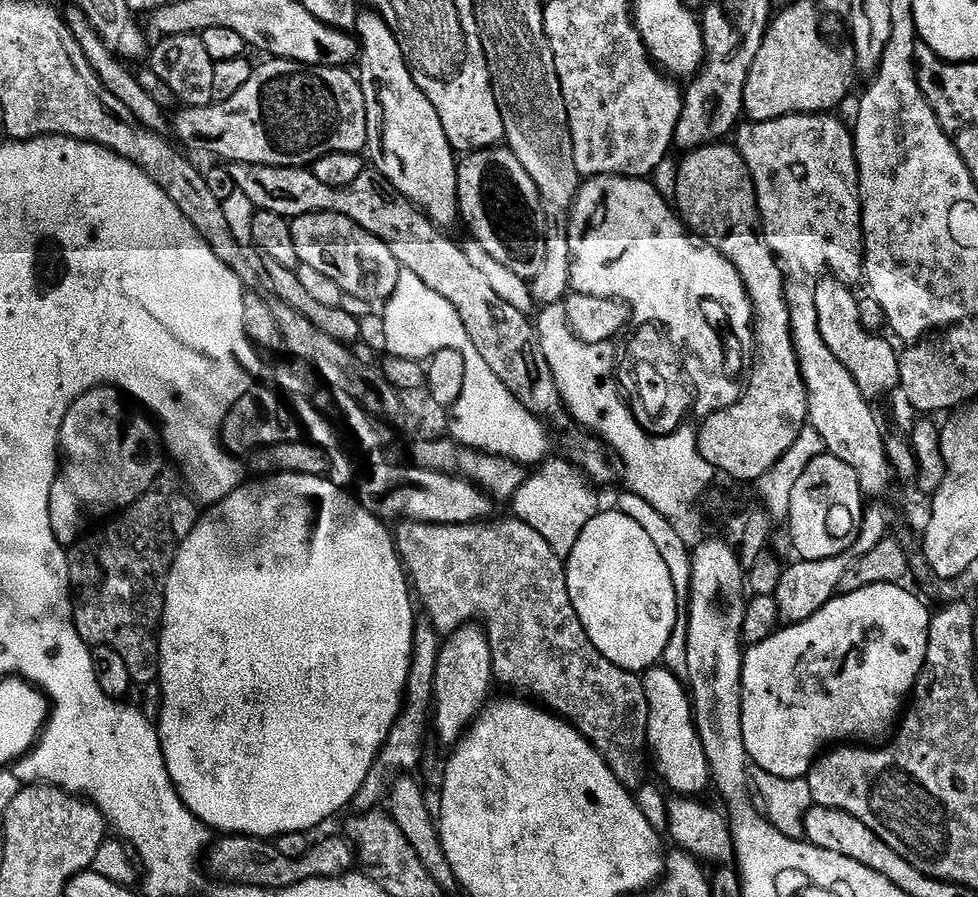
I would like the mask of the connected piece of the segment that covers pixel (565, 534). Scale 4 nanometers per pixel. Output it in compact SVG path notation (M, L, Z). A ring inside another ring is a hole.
M549 459L535 469L536 472L527 477L523 486L514 497L516 504L515 519L526 522L560 557L566 558L574 550L574 542L578 542L580 531L602 510L597 485L593 484L579 468L567 459ZM537 471L537 472L536 472Z

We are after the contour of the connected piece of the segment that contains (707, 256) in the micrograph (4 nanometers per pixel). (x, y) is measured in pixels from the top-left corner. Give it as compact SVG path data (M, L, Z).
M593 176L581 183L580 192L576 195L576 202L572 205L570 215L566 220L566 225L568 224L566 243L572 257L572 265L570 266L571 291L573 293L581 292L587 296L602 298L603 300L622 300L625 304L634 306L637 321L656 322L667 326L670 330L671 340L680 348L678 350L681 361L685 372L689 376L689 381L696 391L697 403L706 405L709 411L726 409L730 405L736 404L744 395L755 367L754 309L752 300L748 296L748 288L742 282L742 278L735 266L718 250L714 250L709 244L701 243L699 239L693 238L684 221L674 211L673 205L669 201L667 204L664 201L663 194L654 185L648 183L652 182L644 178L629 178L626 176Z

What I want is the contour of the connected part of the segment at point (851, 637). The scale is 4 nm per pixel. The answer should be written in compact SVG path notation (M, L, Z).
M879 584L878 586L866 586L866 590L837 594L832 597L830 602L826 602L826 606L822 606L822 610L818 610L818 614L806 618L801 624L789 624L781 627L772 636L766 638L764 642L751 645L744 654L744 673L740 679L742 689L742 734L746 742L749 761L755 767L757 764L757 769L760 772L769 772L783 780L798 780L807 777L809 770L816 763L821 753L837 742L887 741L893 735L894 729L901 719L902 709L900 710L900 707L903 706L904 699L908 696L908 700L913 695L921 673L925 670L928 627L931 626L931 620L932 616L930 611L928 612L927 606L914 593L907 592L904 586L900 584Z

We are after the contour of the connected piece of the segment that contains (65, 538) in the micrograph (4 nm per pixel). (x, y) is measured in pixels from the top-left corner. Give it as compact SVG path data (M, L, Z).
M107 386L82 394L82 398L78 398L78 402L70 406L62 422L60 450L62 463L50 494L50 526L58 542L65 546L71 546L81 539L85 531L83 528L91 520L96 520L99 516L111 517L128 508L135 500L142 499L147 492L153 491L155 484L152 483L159 478L160 467L164 464L164 456L166 457L157 425L119 388Z

